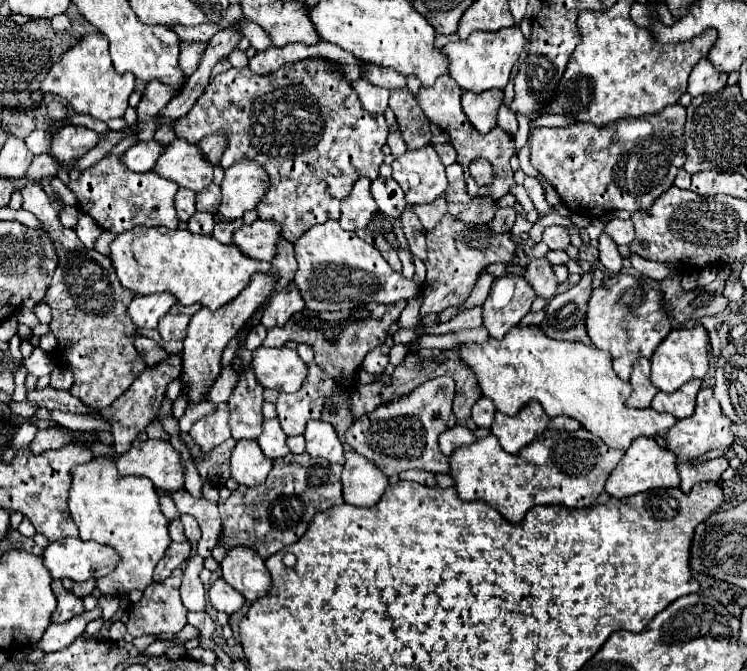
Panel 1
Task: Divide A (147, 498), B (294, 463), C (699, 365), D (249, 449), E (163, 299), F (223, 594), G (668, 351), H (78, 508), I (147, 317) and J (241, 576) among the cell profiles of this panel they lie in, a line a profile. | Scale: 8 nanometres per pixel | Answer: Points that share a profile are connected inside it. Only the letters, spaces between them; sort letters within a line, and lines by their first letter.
A H
B
C G
D
E I
F
J

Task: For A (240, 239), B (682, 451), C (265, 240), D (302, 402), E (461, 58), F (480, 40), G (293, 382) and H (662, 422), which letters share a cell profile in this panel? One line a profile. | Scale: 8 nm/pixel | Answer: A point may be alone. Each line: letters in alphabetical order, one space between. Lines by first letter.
A C
B
D
E F
G
H

